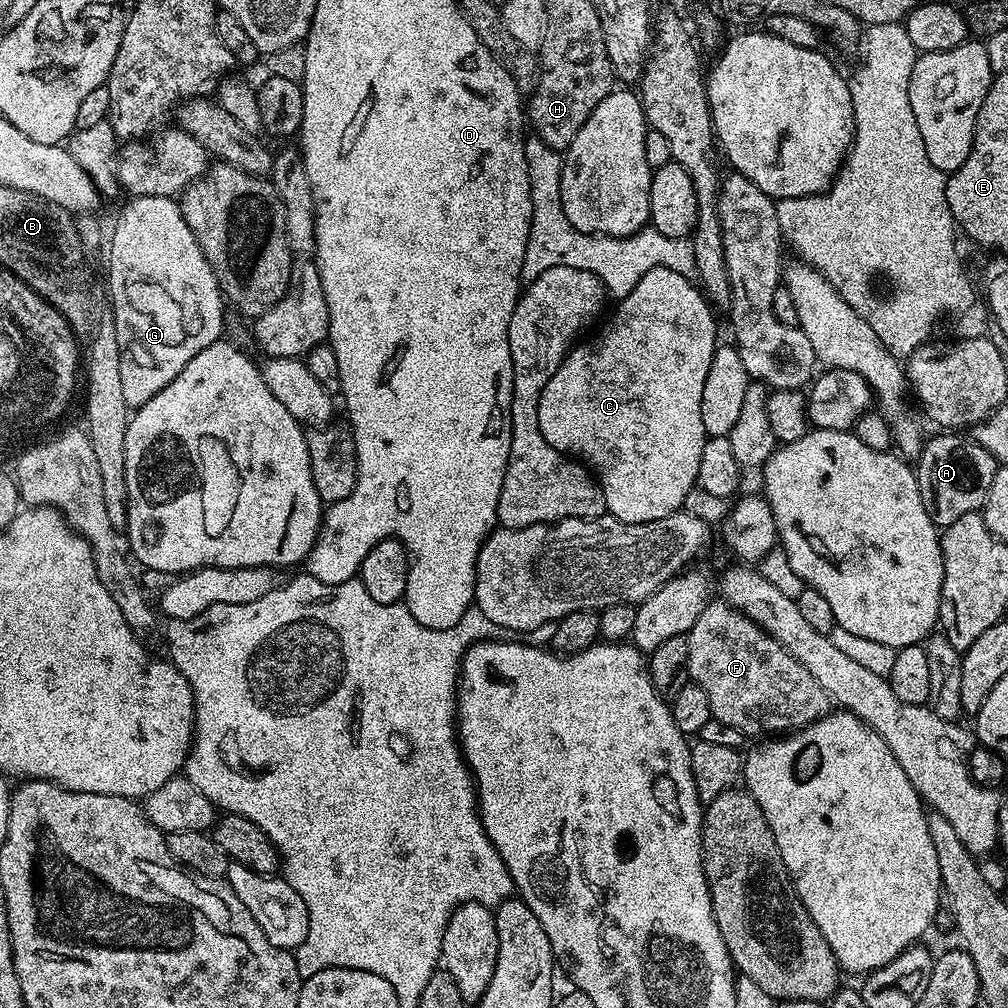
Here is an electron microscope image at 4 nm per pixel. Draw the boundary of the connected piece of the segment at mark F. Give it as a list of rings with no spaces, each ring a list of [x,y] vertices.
[[[713,599],[698,614],[698,622],[688,631],[690,658],[688,659],[688,678],[691,683],[700,684],[706,690],[710,702],[712,719],[726,726],[734,726],[745,738],[763,737],[765,734],[788,734],[804,728],[828,715],[830,701],[822,686],[814,682],[814,677],[798,658],[791,656],[781,644],[766,630],[759,628],[746,614],[732,608],[723,599]]]

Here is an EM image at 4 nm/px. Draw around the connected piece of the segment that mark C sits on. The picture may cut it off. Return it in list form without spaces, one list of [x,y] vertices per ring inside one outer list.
[[[655,268],[642,274],[638,286],[634,286],[630,294],[619,297],[617,304],[620,305],[617,306],[612,321],[597,334],[596,341],[593,344],[577,343],[558,366],[554,378],[546,382],[542,390],[542,398],[538,402],[538,426],[542,430],[542,438],[546,438],[546,442],[550,442],[554,450],[564,453],[569,458],[579,458],[584,462],[592,460],[591,467],[598,477],[607,515],[627,524],[645,524],[681,511],[684,507],[684,499],[690,494],[692,488],[697,487],[698,465],[708,439],[705,426],[702,425],[702,386],[706,386],[706,374],[710,370],[710,362],[718,347],[716,320],[712,317],[713,305],[709,304],[708,297],[703,291],[689,277],[669,268]]]

